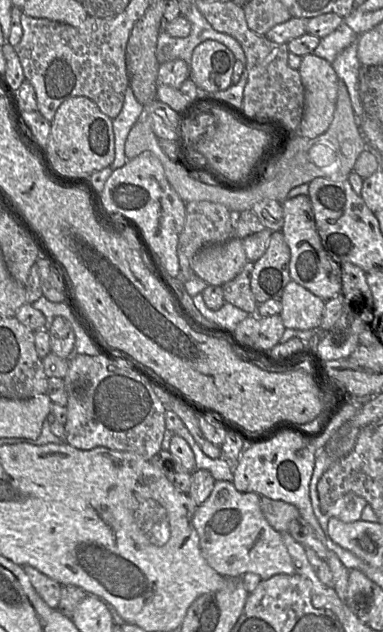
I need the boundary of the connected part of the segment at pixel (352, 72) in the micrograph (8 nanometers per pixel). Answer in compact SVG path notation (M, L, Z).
M355 41L339 53L331 64L338 79L347 87L354 113L359 118L366 115L359 95L359 70L362 65L357 51L357 41Z

